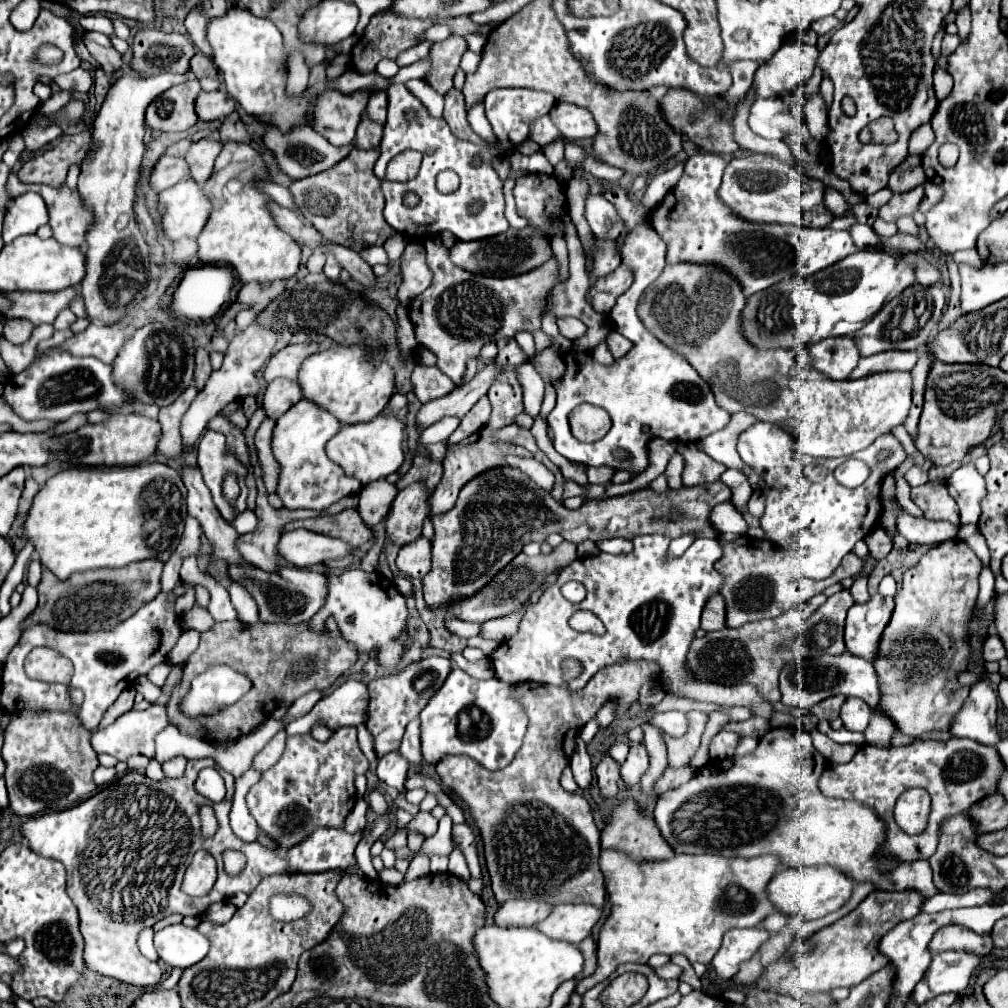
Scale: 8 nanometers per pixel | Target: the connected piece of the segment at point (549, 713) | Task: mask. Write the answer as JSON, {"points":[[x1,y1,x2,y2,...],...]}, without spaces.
{"points":[[622,662,604,668,582,690,576,692,570,692,568,688,538,684,538,682,518,684,514,686,514,694,528,714,528,730,524,734,522,748,516,752,514,760,508,766,498,772,490,772,482,768,478,762,470,760,468,756,448,756,436,766,440,780,448,788,452,788,452,792,458,798,464,800,464,804,472,814,474,826,480,830,484,842,486,868,492,878,492,890,498,904,512,898,526,898,526,900,546,902,550,906,564,904,564,902,574,902,574,904,582,902,582,904,604,908,606,888,604,888,604,876,598,868,600,830,594,824,588,802,582,796,566,792,560,786,560,774,570,764,570,758,576,750,576,736,582,730,582,726,590,722,608,700,618,702,614,716,624,714,638,700,640,686,654,680,654,676,658,676,658,664]]}

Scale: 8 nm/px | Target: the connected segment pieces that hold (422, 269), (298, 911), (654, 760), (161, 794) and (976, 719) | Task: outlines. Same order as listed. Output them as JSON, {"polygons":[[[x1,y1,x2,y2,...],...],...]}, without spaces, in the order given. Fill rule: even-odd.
{"polygons":[[[406,244,400,258,400,268,403,281,399,287,397,297,402,300,404,306,408,306,410,296,416,296,418,292,424,292,430,286,430,270,426,268,426,252,420,244]],[[278,894,270,902,270,912,276,920,290,922,306,916,306,912,310,912,310,902,302,900,298,894]],[[642,724,642,728,644,728,644,744,646,744,648,756,650,756,650,768,648,768,648,772,644,774,644,778,640,782,640,790,642,790,642,794,654,798,656,796,654,784,658,782,658,778,668,768,666,746,664,746,664,740,662,740,662,732,658,728,648,726,648,724]],[[200,758,188,760,184,776,174,780,164,778,154,782,144,774,128,772,78,806,28,818,20,826,22,836,36,854,64,864,68,876,66,892,78,908,84,960,92,970,120,982,152,988,160,982,162,970,156,962,144,958,136,946,136,936,142,928,154,926,170,914,202,916,210,904,230,900,236,892,250,894,262,878,290,872,286,858,278,850,270,850,260,842,248,844,234,836,228,824,232,796,234,776,222,770,212,758],[206,766,216,768,226,780,226,798,220,804,212,804,218,830,210,838,204,838,200,830,200,808,210,802,194,790,194,780],[226,848,240,850,248,858,248,868,236,878,224,872,222,852],[198,850,208,850,218,862,214,900,190,898,180,890,190,858]],[[976,682,970,688,968,698,964,700,958,716,950,724,950,734,960,738,972,738,980,744,994,746,1000,736,996,732,996,708,998,696,988,682]]]}

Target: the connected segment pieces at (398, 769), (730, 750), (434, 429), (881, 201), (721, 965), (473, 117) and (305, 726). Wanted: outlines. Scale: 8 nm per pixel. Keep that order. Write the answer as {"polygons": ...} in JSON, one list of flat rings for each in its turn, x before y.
{"polygons":[[[390,752,378,760,376,774,388,786,402,790,404,782,406,782,406,774,408,774,408,764,406,764,406,760,402,760,402,756,398,752]],[[722,730,722,732,718,732,718,734,712,738,712,742,710,742,710,756,712,756,714,760,732,758,738,742,740,742,740,736,738,736,738,734,728,732,728,730]],[[444,417,442,420,426,428,421,435,422,444,432,444,447,439,458,427,460,419,456,417]],[[884,188,882,192,876,192,876,194,872,194,872,196,867,196,866,202,870,202,874,208,880,208,880,206,884,206,884,204,890,200,890,196,892,196,890,188]],[[732,928,726,932,720,952,712,958,712,968,720,978,732,978,740,962,750,960,756,950,770,938,764,928]],[[476,104,476,106,468,112,468,124,470,124,470,128,472,128,480,138,484,138,486,142,492,142,492,140,494,140,492,126,490,126,490,122,486,120,486,114,484,114,484,104]],[[346,680,330,696,324,696,306,716,286,726,286,734,308,734,314,722,322,720,330,730,340,726,358,726,368,718,368,686,358,680]]]}

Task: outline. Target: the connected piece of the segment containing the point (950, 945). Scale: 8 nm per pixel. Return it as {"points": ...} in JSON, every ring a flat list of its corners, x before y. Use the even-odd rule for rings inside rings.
{"points":[[950,924,950,926,940,928,928,946,928,952,932,956,946,950,964,950,976,956,986,956,992,950,992,940,990,936,980,936,964,926]]}

